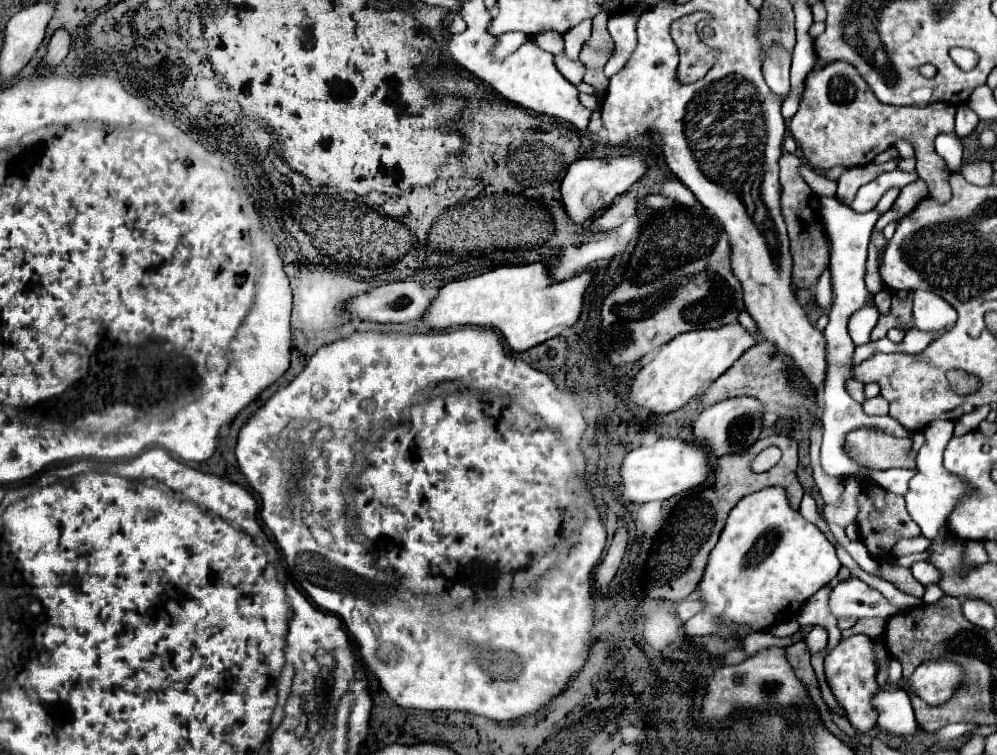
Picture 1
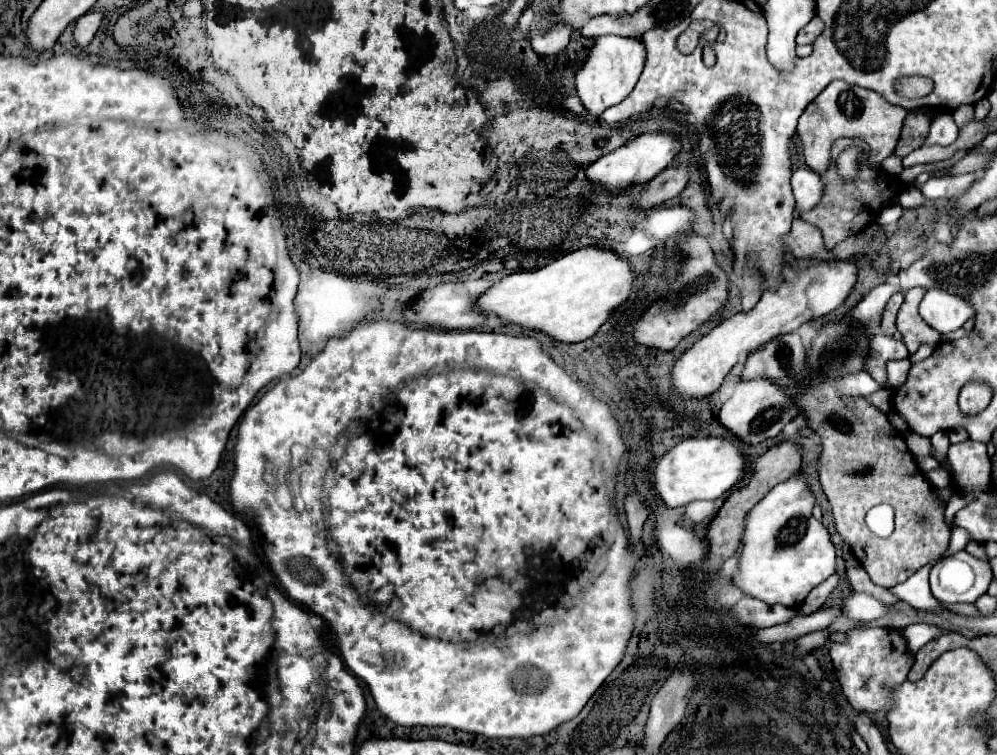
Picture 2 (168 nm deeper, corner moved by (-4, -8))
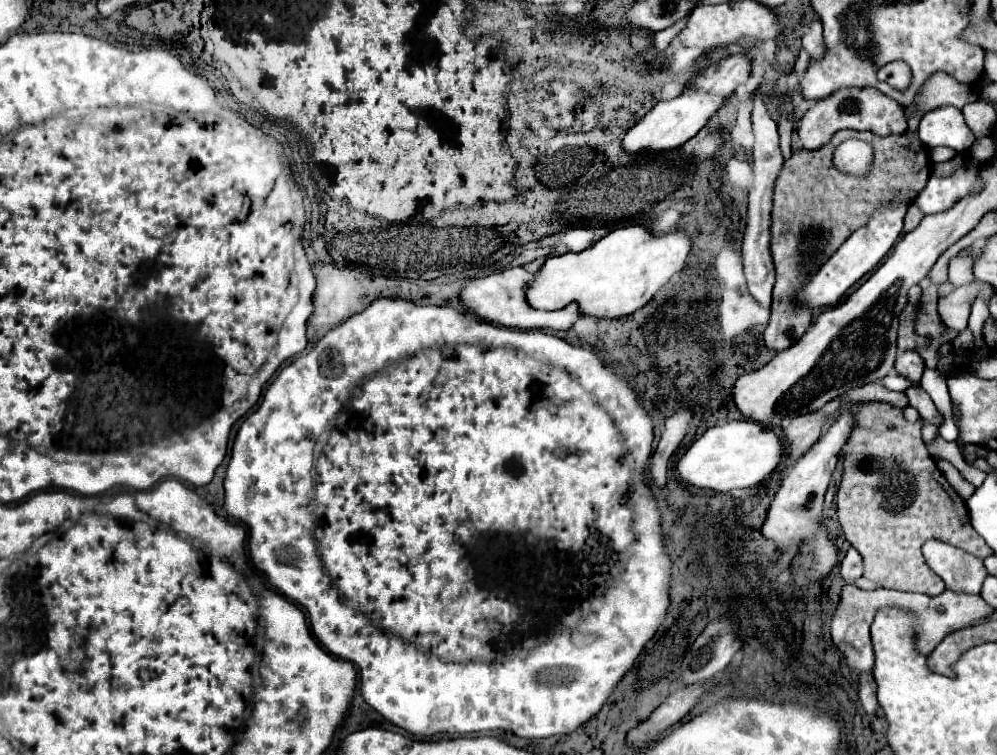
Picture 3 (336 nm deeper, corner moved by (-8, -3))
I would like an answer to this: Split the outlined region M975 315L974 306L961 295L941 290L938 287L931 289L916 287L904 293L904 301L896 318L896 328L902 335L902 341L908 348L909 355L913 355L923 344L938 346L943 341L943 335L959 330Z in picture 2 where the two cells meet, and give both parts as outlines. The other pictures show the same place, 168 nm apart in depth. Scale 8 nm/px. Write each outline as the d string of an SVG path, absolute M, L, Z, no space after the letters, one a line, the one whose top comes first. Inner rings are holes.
M916 287L904 293L904 301L896 318L896 328L902 335L909 355L915 354L923 344L936 347L943 341L941 333L931 328L919 312L920 302L926 292L928 289Z
M938 287L928 289L920 302L919 312L942 336L959 330L976 315L974 306L966 298Z

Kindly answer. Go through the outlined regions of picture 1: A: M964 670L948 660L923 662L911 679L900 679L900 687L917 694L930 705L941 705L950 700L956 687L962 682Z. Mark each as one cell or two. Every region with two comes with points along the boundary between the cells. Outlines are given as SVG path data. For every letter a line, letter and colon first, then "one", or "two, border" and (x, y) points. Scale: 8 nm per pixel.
A: one

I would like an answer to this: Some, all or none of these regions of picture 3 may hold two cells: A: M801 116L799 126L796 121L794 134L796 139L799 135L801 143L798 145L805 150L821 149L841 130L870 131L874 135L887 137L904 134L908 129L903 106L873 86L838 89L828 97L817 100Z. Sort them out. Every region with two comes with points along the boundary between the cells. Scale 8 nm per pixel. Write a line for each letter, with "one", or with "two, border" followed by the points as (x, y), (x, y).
A: one

